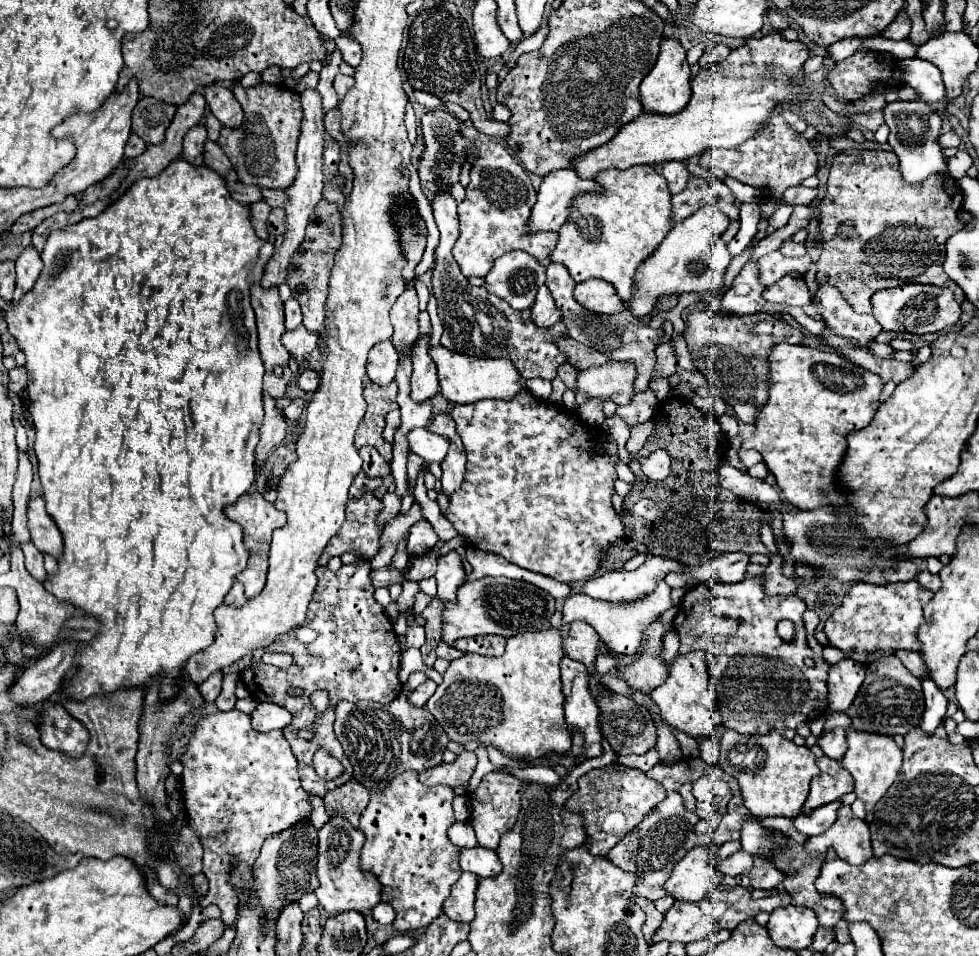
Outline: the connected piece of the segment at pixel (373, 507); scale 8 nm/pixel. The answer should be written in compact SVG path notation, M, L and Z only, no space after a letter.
M371 492L359 500L349 500L345 522L339 528L337 536L333 536L325 546L319 558L319 566L325 566L335 554L341 556L345 552L355 552L371 560L379 550L381 526L377 524L377 512L381 506L381 500L377 500Z

